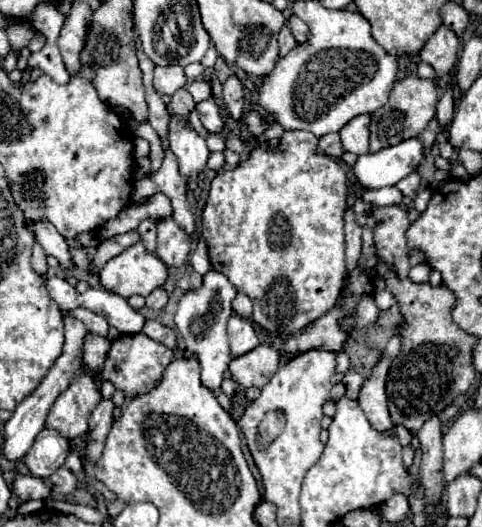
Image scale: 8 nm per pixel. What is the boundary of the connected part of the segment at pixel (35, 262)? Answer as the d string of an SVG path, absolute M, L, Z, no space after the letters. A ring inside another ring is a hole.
M34 243L34 247L32 247L32 267L34 267L34 271L38 275L46 275L46 269L48 269L46 253L44 253L44 249L38 243Z

